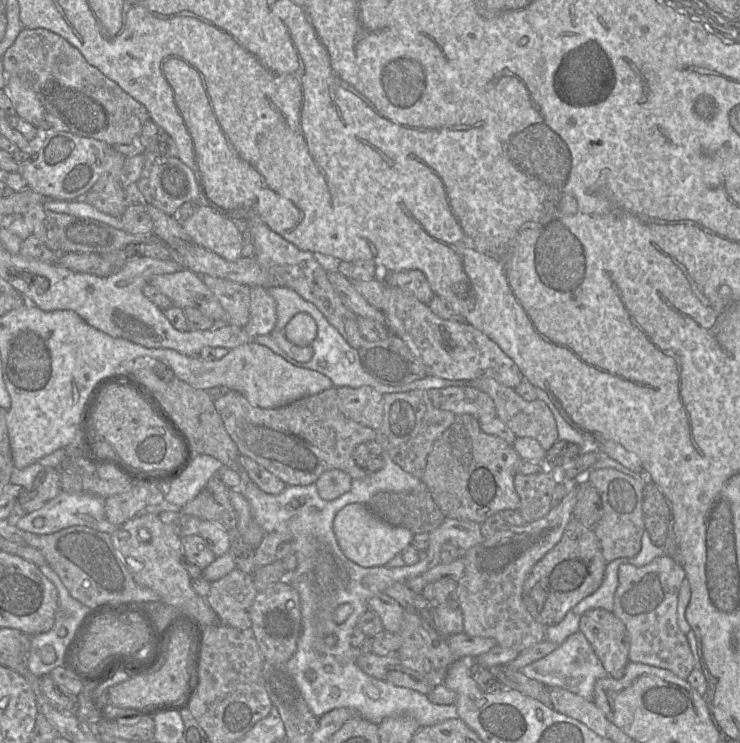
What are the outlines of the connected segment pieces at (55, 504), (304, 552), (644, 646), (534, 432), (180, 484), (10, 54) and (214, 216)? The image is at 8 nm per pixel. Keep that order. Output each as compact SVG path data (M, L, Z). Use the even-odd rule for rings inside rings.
M61 491L56 497L47 501L42 508L24 515L17 522L16 527L37 535L52 534L71 526L86 526L100 532L112 534L117 529L117 526L106 519L104 511L105 499L94 494ZM37 517L44 519L42 527L33 525L33 521Z
M382 451L381 458L384 466L379 471L367 473L363 479L352 479L350 490L332 501L326 501L319 496L315 483L307 486L286 486L277 495L262 491L253 481L246 484L241 481L238 487L232 489L244 495L256 522L266 533L291 534L294 538L294 554L281 560L286 570L284 581L281 582L290 583L300 595L302 629L297 649L286 666L312 713L320 718L333 709L349 708L376 725L390 716L409 715L420 727L433 726L448 719L458 719L456 705L433 704L427 695L367 675L356 663L360 653L358 648L351 645L351 635L358 618L369 609L368 601L372 597L384 593L394 583L405 583L441 563L440 550L444 543L452 543L462 552L466 552L483 542L484 537L479 523L445 518L440 526L429 532L426 558L414 565L405 565L401 554L397 554L384 566L371 568L360 567L350 561L340 549L333 531L336 514L348 504L367 504L377 492L413 492L422 485L421 479L405 472L386 452ZM346 603L352 606L353 612L345 622L337 624L333 620L333 613L337 607ZM328 634L338 637L336 646L330 647L325 643ZM367 684L378 689L377 700L365 695L364 687Z
M670 556L655 558L649 564L636 567L622 564L618 569L618 586L614 594L613 613L623 622L629 634L629 661L667 669L687 680L694 669L693 655L687 636L680 630L677 620L678 594L685 580L683 567Z
M492 378L469 380L468 387L476 388L487 393L494 401L497 417L515 434L516 437L530 437L539 442L548 451L558 440L555 418L548 406L541 400L526 401L513 388L506 387Z
M197 454L187 470L170 483L164 501L158 505L147 505L140 513L158 516L164 511L181 512L182 507L197 496L222 466L220 460L210 455Z
M24 28L2 56L2 63L7 77L17 77L31 87L46 112L61 119L76 135L96 139L109 146L136 143L143 125L150 120L149 112L143 104L90 65L76 47L50 30Z
M200 203L195 213L181 221L192 243L216 253L227 261L242 256L243 235L232 219L209 203Z

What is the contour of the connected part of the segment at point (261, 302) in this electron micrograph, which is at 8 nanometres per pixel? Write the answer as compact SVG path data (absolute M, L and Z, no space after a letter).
M262 286L250 287L250 297L250 317L244 330L252 338L271 334L277 322L274 298Z

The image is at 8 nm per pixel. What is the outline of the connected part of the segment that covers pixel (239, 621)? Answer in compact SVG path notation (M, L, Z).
M235 568L211 582L205 599L222 624L245 630L252 626L250 610L257 593L252 575Z

